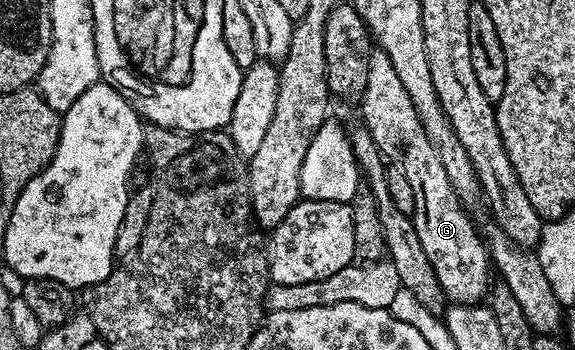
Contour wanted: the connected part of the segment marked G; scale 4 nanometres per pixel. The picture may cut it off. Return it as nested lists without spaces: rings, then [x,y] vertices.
[[[380,49],[372,50],[369,63],[369,81],[361,96],[362,103],[362,126],[366,127],[370,136],[373,137],[374,144],[377,145],[384,158],[392,166],[399,167],[411,184],[415,198],[415,207],[412,213],[414,228],[417,229],[429,263],[433,265],[444,296],[450,302],[463,304],[482,302],[488,296],[491,286],[491,278],[489,279],[489,273],[491,274],[490,255],[487,252],[486,244],[482,241],[482,234],[477,227],[474,227],[471,221],[472,216],[465,210],[460,198],[457,197],[457,193],[449,181],[449,176],[445,172],[445,166],[441,163],[439,151],[426,133],[405,87],[401,84],[401,80],[393,68],[391,59],[386,52]]]

